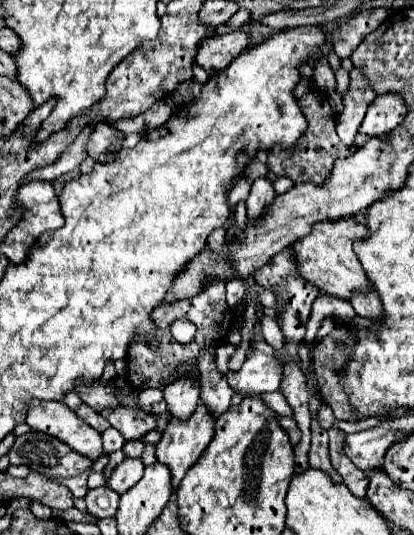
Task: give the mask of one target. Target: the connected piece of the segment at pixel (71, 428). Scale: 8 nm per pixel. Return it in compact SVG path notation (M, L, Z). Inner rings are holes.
M31 400L29 416L25 420L31 430L45 432L69 444L79 454L97 460L103 454L101 434L77 418L65 402L59 400Z

